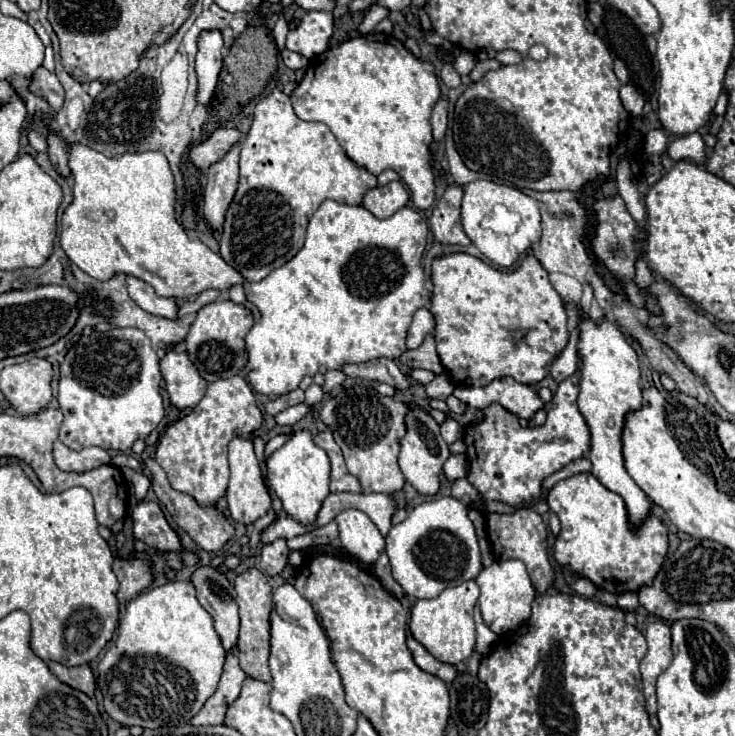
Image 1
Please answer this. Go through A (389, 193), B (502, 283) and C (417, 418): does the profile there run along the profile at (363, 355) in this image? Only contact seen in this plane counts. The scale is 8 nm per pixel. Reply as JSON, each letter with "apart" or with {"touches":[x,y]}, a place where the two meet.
{"A":{"touches":[379,217]},"B":{"touches":[430,297]},"C":"apart"}

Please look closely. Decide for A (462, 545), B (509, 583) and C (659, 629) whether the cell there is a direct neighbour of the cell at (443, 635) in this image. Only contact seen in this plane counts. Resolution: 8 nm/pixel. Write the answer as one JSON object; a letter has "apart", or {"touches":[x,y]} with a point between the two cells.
{"A":{"touches":[444,590]},"B":{"touches":[479,591]},"C":"apart"}

